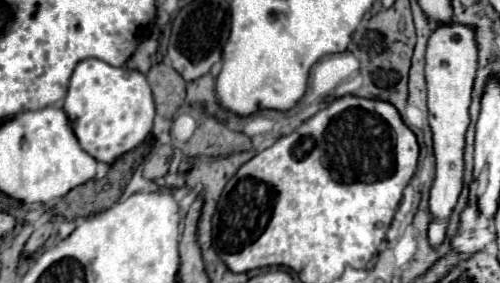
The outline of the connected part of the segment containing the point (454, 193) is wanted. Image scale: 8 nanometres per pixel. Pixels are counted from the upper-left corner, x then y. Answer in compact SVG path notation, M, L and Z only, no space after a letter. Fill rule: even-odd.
M451 23L435 27L427 45L427 91L429 91L429 125L433 131L435 151L435 179L429 191L429 215L427 241L429 247L437 249L445 241L449 217L457 205L463 189L463 153L465 153L465 131L469 127L469 101L477 71L477 43L471 27Z

